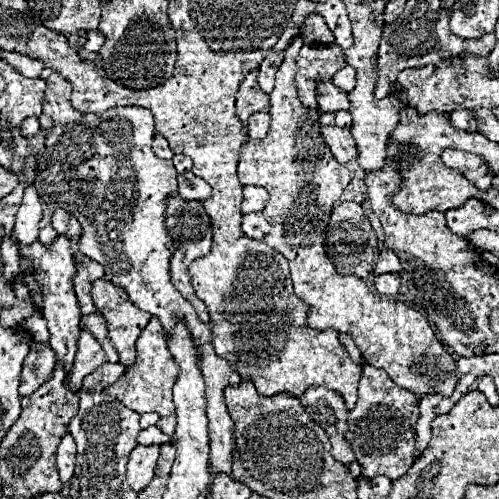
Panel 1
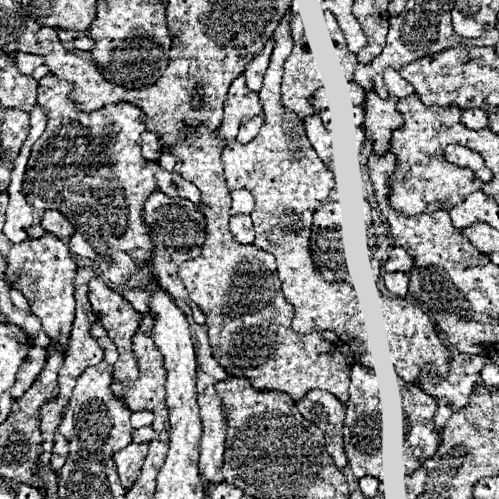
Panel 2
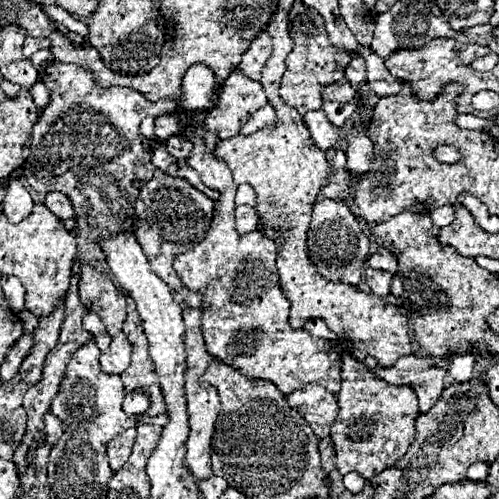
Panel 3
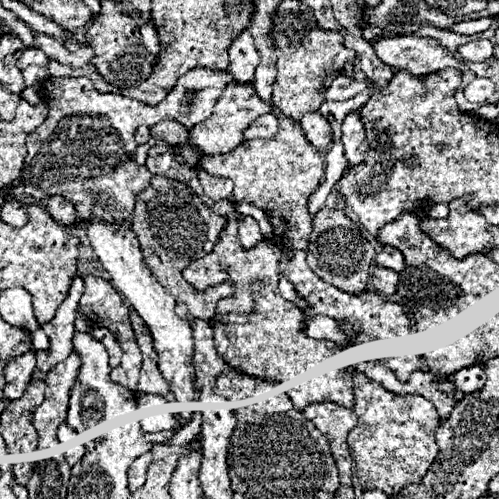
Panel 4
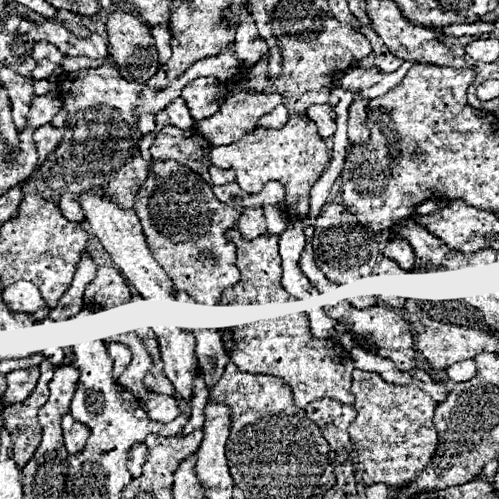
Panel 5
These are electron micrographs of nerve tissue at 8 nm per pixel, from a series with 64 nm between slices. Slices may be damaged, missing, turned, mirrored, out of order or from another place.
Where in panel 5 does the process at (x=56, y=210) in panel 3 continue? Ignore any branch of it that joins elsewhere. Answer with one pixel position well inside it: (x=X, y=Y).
(x=69, y=204)

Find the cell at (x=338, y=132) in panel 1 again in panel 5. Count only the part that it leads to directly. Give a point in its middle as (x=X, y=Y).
(x=326, y=120)

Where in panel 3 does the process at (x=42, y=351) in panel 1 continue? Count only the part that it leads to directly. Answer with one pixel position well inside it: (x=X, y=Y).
(x=17, y=354)

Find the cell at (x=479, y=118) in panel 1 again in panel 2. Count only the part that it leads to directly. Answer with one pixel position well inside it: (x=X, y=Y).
(x=497, y=123)

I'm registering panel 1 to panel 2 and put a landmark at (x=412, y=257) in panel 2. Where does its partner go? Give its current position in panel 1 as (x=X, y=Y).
(x=405, y=258)

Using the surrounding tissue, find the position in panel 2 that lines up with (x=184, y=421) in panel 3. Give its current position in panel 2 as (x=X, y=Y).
(x=193, y=432)

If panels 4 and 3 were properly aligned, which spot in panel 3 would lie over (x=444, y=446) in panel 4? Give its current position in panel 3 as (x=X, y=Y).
(x=424, y=429)

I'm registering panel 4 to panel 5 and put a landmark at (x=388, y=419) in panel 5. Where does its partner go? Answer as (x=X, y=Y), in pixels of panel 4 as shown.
(x=388, y=426)

